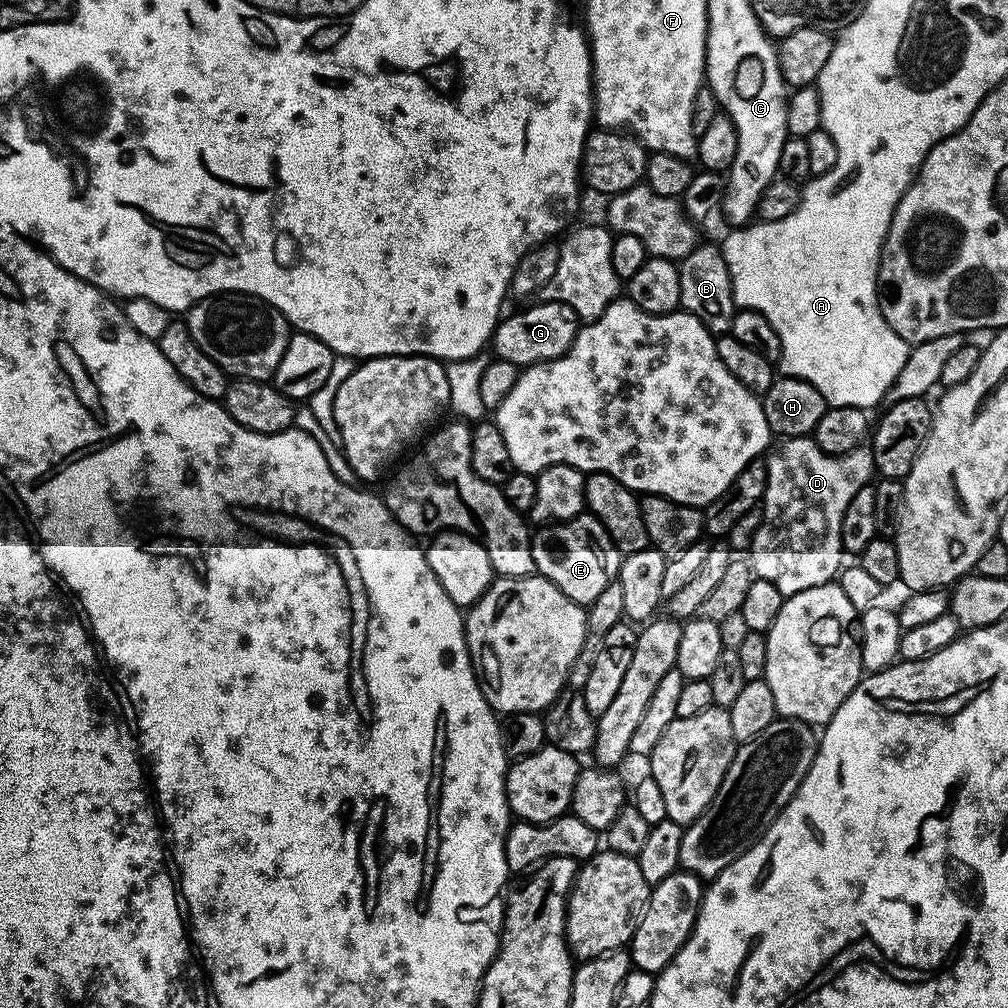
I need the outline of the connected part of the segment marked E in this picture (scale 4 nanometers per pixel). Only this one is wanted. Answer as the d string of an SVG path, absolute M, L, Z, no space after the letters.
M581 514L563 524L545 524L532 532L532 553L536 572L558 586L566 598L587 606L620 575L622 553L616 549L610 534L591 514Z

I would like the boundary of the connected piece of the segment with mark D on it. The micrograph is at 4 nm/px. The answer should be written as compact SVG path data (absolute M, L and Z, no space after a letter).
M790 436L779 443L766 456L766 490L758 534L754 534L750 549L750 563L759 579L774 582L787 598L802 590L810 590L810 586L831 584L837 579L846 560L842 546L842 517L846 514L846 506L850 506L850 498L854 498L862 486L873 483L876 463L868 446L855 448L841 456L831 456L818 447L815 439L806 436Z

